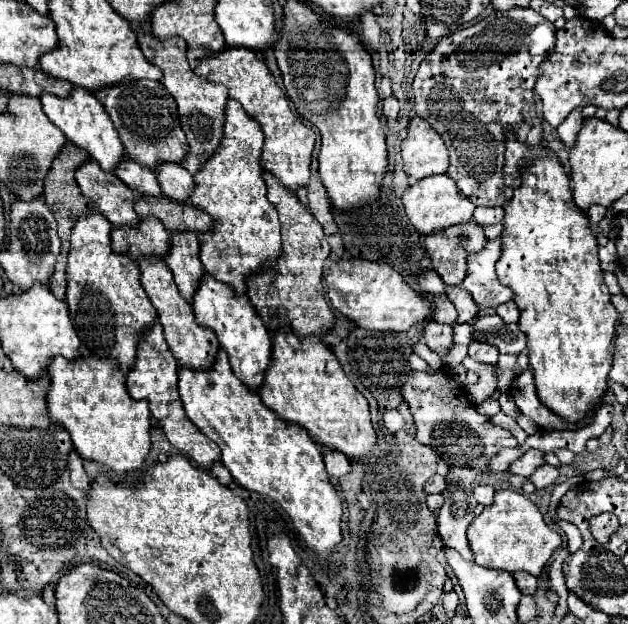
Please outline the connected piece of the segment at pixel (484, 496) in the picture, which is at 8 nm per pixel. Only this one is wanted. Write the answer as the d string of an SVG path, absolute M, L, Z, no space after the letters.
M475 486L473 492L475 492L475 498L479 504L483 504L483 506L493 504L493 494L495 494L493 486Z

